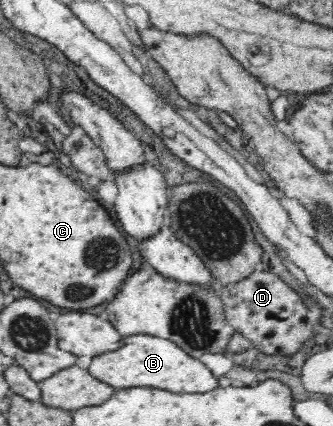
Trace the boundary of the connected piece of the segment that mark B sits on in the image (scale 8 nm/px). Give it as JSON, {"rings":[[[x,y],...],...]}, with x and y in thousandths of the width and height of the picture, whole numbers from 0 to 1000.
{"rings":[[[408,784],[366,791],[363,800],[372,800],[372,810],[360,819],[276,840],[264,864],[288,890],[348,915],[372,908],[465,908],[505,913],[517,923],[619,923],[658,906],[649,883],[613,852],[565,833],[517,798]]]}

